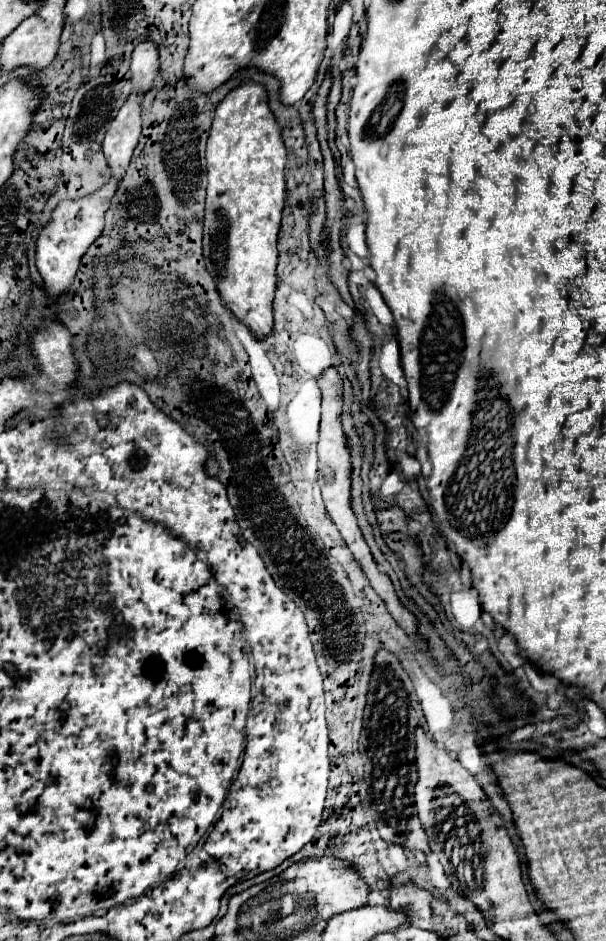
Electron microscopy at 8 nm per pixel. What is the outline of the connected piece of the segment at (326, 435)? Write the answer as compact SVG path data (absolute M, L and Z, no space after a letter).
M329 366L319 378L319 388L321 388L321 428L319 428L319 442L317 442L317 462L319 462L319 486L321 486L321 494L323 494L323 500L325 500L325 508L331 516L331 520L335 522L335 526L339 528L343 540L347 542L349 550L353 552L355 560L359 562L359 566L363 568L367 580L371 582L373 590L381 596L381 600L385 602L389 614L395 618L395 622L407 630L409 638L417 644L417 648L423 652L423 654L429 654L429 646L427 646L427 640L417 632L417 618L401 604L399 596L395 594L395 588L391 584L391 578L387 574L381 572L379 564L375 562L365 538L363 538L363 532L357 524L357 516L351 508L351 448L347 446L347 436L343 432L343 426L341 426L341 410L343 410L343 380L337 372L335 366Z

